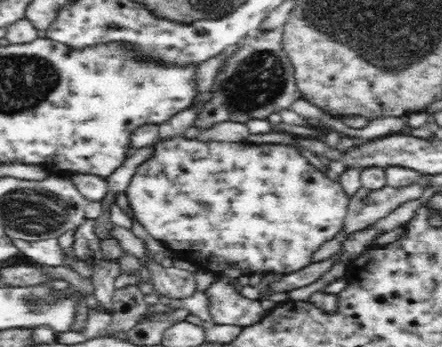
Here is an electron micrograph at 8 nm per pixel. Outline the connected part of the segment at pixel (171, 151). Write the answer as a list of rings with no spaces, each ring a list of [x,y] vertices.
[[[184,134],[169,138],[160,138],[158,140],[158,143],[155,143],[152,146],[152,153],[149,154],[147,158],[145,158],[146,161],[140,162],[140,165],[137,166],[136,174],[132,176],[130,185],[128,186],[128,189],[126,190],[126,201],[128,201],[128,207],[130,207],[130,211],[132,211],[132,215],[152,237],[154,237],[156,240],[160,241],[168,247],[171,251],[173,251],[176,254],[176,257],[180,258],[186,258],[194,263],[196,268],[204,268],[212,271],[215,276],[215,281],[210,285],[210,287],[207,289],[207,294],[210,294],[212,296],[212,307],[210,307],[210,315],[212,315],[212,319],[214,320],[214,323],[220,324],[220,325],[237,325],[238,327],[252,327],[252,325],[256,325],[256,323],[260,323],[264,317],[268,317],[269,311],[268,306],[264,303],[261,303],[258,299],[256,300],[250,300],[250,299],[244,299],[239,296],[239,292],[236,291],[227,281],[230,278],[234,279],[240,279],[244,276],[248,276],[255,272],[272,272],[276,273],[278,275],[281,274],[287,274],[299,269],[302,269],[303,267],[306,267],[307,265],[310,265],[315,260],[315,253],[319,252],[320,249],[323,248],[324,244],[327,244],[328,241],[335,240],[337,236],[340,236],[340,233],[343,233],[344,230],[344,221],[346,220],[346,217],[348,215],[348,204],[349,204],[349,195],[344,191],[344,188],[342,187],[341,183],[334,183],[334,180],[324,176],[322,172],[318,171],[318,169],[314,169],[294,147],[290,147],[290,145],[270,145],[270,143],[264,143],[264,145],[256,145],[256,143],[246,143],[245,140],[242,141],[222,141],[222,140],[208,140],[205,138],[192,138],[185,137]]]

